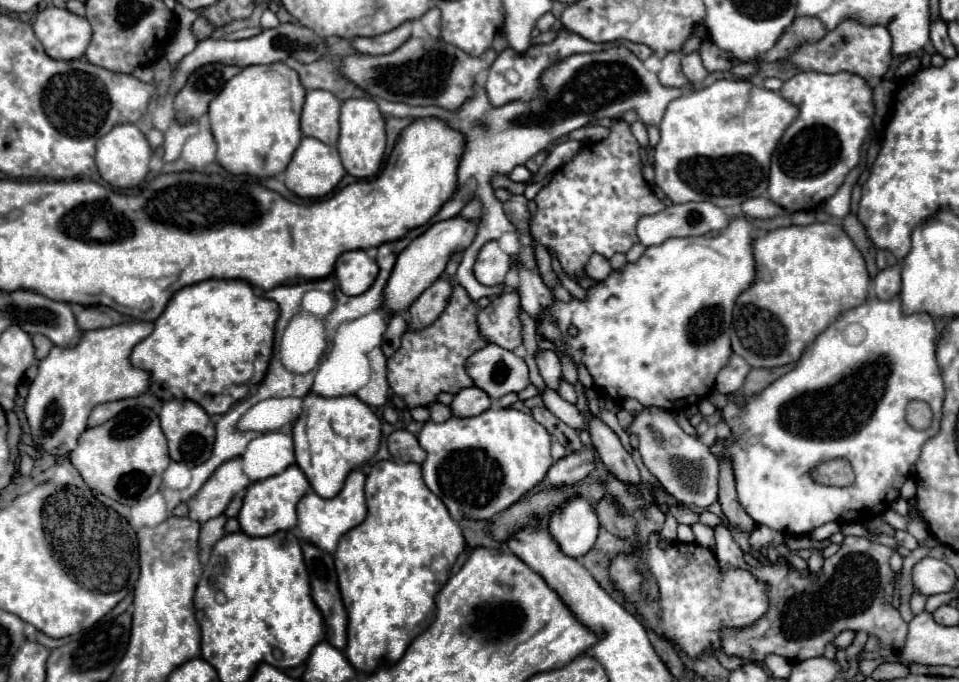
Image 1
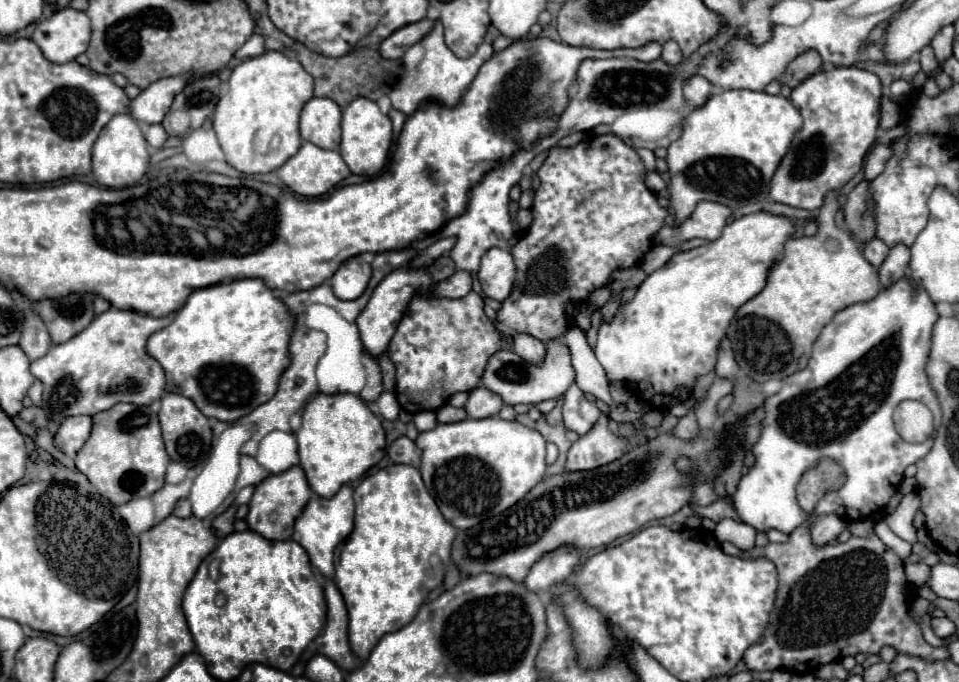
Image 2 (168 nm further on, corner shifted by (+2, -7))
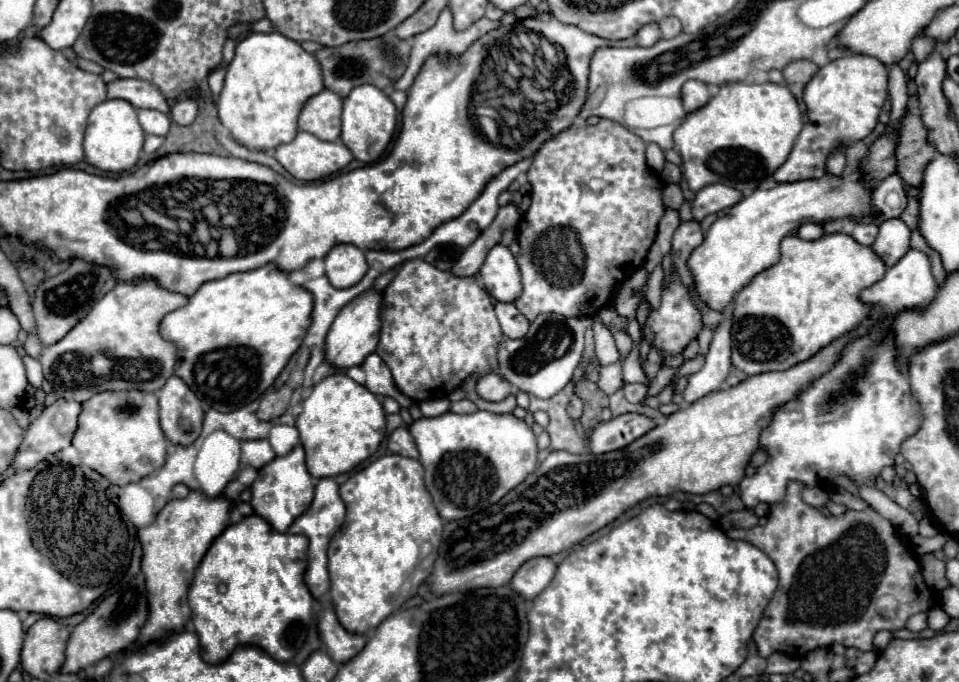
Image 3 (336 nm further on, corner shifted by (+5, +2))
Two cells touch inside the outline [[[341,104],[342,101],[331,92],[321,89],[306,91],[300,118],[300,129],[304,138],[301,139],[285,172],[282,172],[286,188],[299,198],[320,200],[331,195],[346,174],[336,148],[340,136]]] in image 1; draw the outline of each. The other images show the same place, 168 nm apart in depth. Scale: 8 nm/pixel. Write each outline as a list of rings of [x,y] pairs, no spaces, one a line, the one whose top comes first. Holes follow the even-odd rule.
[[[321,89],[306,91],[300,118],[303,136],[336,146],[340,136],[341,104],[342,101],[331,92]]]
[[[304,137],[282,173],[285,176],[285,186],[292,194],[303,199],[320,200],[334,192],[346,170],[336,146],[325,144],[317,138]]]

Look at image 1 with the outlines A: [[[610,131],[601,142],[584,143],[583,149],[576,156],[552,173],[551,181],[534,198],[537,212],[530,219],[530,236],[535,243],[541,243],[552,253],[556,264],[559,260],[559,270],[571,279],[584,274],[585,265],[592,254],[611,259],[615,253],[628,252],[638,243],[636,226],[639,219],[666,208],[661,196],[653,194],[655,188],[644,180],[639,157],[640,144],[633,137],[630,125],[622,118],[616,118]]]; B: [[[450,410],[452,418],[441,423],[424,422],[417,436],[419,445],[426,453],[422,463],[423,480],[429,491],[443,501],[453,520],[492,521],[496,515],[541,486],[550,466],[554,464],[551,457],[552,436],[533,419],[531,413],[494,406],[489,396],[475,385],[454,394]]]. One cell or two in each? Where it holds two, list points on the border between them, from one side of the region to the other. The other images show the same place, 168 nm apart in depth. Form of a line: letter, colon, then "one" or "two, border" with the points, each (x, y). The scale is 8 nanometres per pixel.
A: one
B: two, border (493, 406), (470, 417), (452, 416)

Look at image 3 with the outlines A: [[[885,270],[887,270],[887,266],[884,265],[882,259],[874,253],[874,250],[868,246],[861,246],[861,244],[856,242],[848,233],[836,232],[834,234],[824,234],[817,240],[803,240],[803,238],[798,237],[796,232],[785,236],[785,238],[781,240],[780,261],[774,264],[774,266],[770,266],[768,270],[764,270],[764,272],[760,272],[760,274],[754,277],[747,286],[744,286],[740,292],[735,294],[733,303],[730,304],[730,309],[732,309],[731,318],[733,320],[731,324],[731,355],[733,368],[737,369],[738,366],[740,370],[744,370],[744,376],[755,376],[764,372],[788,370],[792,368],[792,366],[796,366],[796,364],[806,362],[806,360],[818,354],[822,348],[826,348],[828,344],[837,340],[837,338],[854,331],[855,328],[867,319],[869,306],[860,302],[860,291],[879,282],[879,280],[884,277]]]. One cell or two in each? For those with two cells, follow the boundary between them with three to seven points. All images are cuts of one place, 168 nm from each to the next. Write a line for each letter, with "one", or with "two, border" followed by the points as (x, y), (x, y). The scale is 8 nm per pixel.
A: one

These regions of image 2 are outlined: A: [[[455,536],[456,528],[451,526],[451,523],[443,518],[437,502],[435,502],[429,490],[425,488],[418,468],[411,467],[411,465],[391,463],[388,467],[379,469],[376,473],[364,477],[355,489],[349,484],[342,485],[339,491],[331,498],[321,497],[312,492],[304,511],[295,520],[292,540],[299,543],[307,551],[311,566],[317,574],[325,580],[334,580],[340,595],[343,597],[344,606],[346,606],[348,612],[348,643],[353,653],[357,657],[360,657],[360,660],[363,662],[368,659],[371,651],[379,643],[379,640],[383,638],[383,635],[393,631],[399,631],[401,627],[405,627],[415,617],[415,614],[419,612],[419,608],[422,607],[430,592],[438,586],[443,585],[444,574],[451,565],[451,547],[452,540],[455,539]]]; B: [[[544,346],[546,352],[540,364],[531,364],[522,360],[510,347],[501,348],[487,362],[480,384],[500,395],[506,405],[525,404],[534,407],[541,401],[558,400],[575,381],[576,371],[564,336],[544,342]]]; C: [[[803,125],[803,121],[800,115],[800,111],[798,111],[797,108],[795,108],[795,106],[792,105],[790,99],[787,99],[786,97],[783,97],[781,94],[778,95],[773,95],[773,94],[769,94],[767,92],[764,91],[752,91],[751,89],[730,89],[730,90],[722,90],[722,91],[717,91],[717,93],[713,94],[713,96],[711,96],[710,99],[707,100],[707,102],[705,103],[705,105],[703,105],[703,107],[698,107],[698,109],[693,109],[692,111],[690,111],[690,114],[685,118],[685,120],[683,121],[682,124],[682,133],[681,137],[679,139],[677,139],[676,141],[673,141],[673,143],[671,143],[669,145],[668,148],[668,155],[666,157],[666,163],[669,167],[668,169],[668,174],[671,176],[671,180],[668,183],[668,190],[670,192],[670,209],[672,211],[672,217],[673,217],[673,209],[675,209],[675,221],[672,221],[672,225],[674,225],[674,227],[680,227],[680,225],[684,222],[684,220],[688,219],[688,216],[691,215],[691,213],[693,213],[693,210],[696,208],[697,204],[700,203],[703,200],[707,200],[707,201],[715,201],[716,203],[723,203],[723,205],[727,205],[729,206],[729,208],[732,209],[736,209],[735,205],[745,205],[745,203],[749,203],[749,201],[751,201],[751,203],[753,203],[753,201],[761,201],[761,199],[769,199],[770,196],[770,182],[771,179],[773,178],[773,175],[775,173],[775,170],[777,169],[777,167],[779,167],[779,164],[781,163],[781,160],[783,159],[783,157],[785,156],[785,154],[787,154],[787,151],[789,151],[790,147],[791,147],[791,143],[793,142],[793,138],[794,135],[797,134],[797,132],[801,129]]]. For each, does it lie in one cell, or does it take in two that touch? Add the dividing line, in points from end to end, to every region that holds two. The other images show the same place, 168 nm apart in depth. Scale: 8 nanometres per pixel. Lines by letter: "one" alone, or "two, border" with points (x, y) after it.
A: two, border (354, 489), (351, 496), (354, 502), (353, 525), (350, 533), (335, 548), (334, 579)
B: one
C: one

